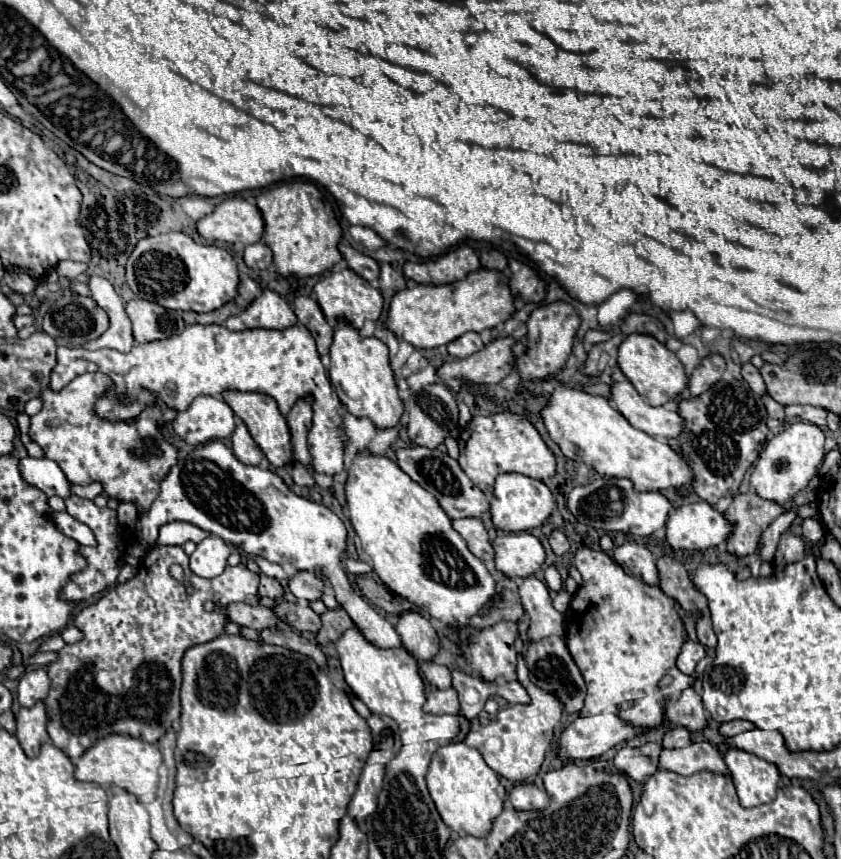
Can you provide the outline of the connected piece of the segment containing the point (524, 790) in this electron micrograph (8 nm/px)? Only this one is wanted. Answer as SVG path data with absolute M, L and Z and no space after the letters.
M516 783L508 795L514 809L520 811L532 811L532 809L544 809L550 803L550 797L544 789L536 787L534 783Z

